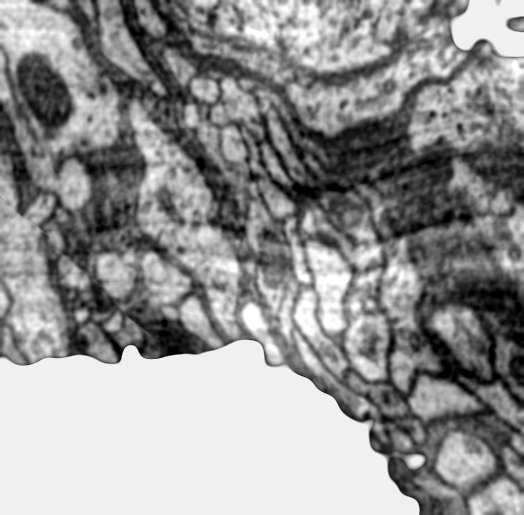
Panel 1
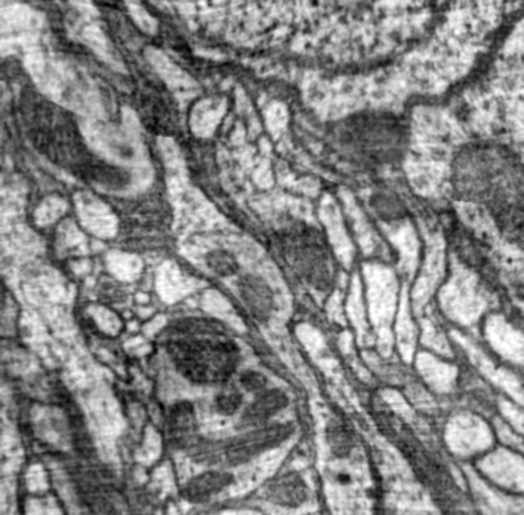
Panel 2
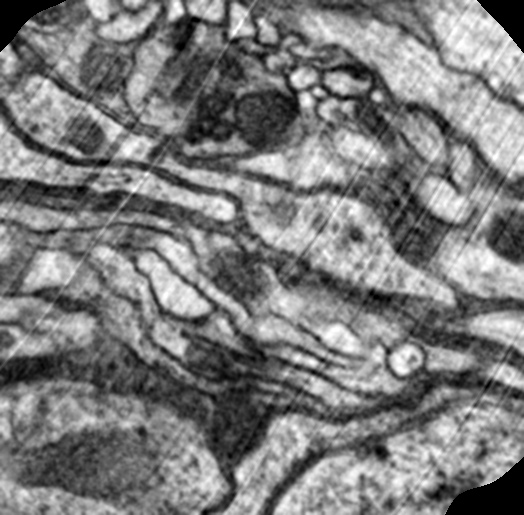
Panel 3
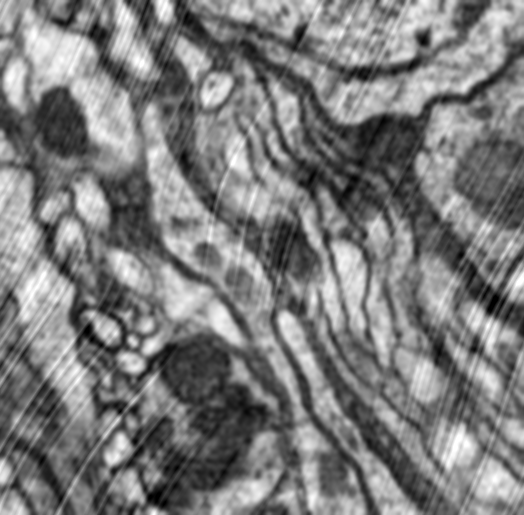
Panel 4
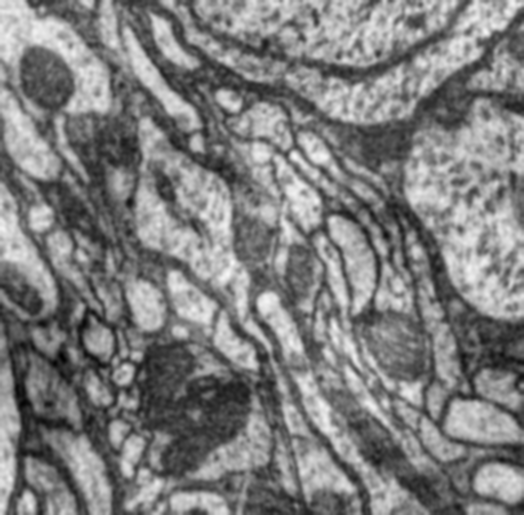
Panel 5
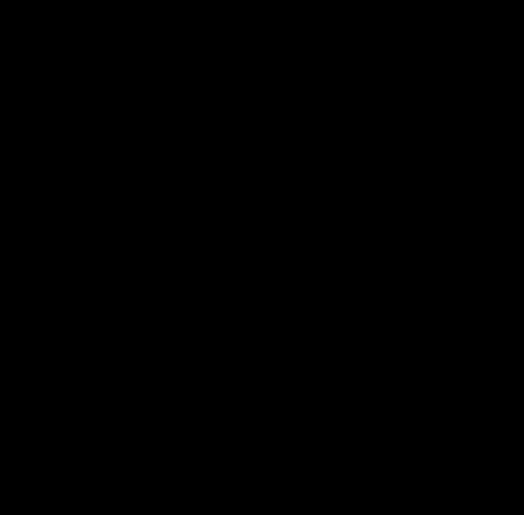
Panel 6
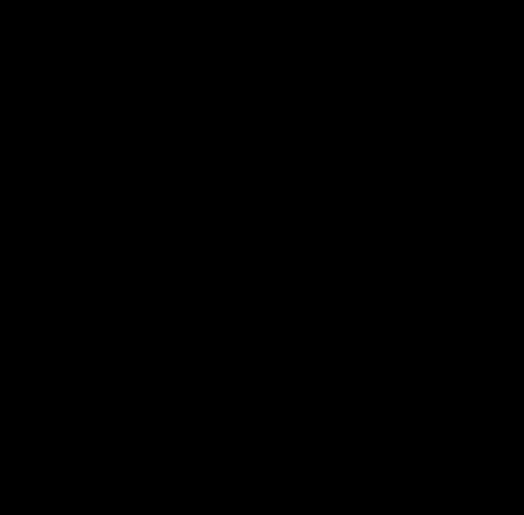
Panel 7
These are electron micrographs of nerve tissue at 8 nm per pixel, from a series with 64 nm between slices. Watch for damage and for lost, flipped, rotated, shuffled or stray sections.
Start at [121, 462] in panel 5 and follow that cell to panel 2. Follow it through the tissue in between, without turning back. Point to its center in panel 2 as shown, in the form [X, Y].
[149, 452]

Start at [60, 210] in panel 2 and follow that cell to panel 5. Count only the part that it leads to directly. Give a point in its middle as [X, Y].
[42, 218]

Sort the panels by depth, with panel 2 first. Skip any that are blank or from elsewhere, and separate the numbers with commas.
2, 4, 3, 1, 5

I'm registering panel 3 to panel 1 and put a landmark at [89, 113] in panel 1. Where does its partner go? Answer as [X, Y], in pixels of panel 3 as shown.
[479, 262]

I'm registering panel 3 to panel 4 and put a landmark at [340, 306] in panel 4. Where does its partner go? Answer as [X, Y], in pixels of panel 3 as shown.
[170, 259]

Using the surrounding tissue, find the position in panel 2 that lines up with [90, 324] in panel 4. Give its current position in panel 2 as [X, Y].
[93, 319]

